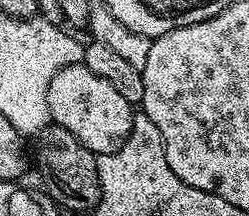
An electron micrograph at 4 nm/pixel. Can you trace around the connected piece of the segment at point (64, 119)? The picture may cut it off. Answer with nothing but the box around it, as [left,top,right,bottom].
[48,65,133,156]

